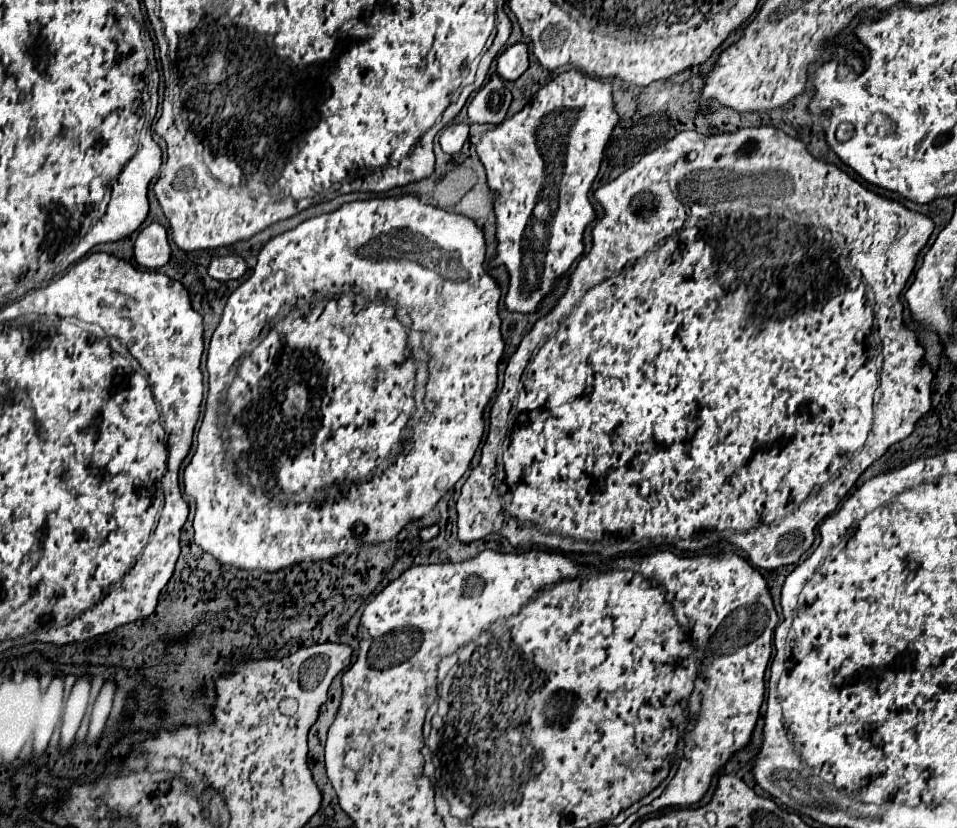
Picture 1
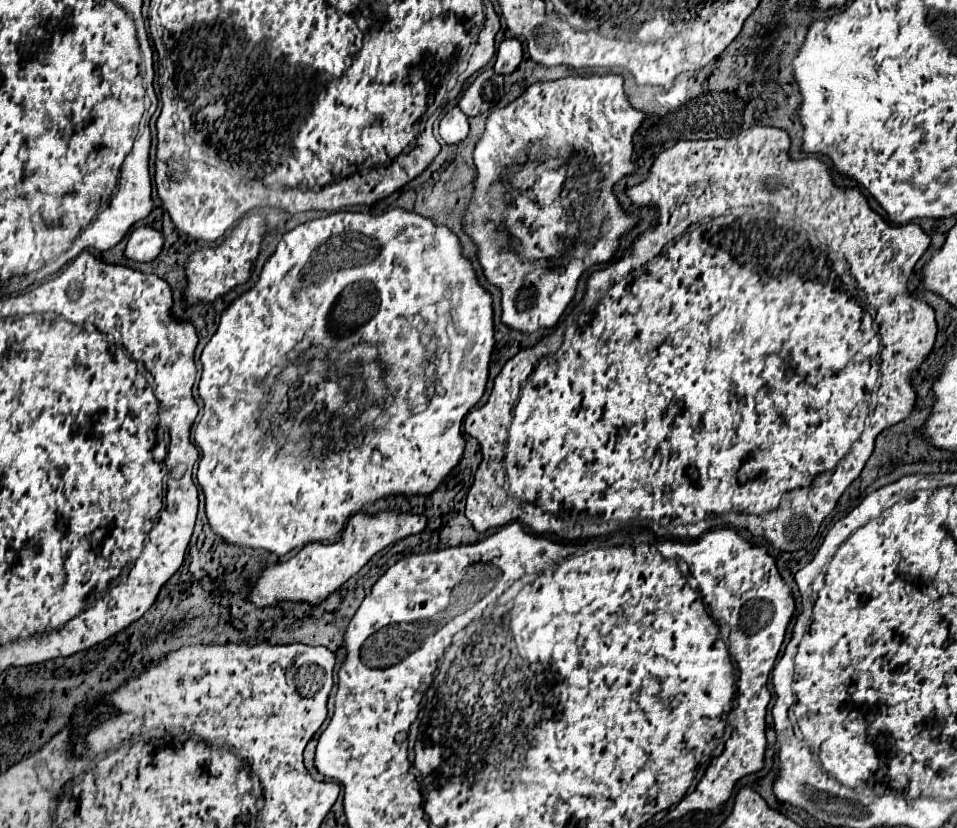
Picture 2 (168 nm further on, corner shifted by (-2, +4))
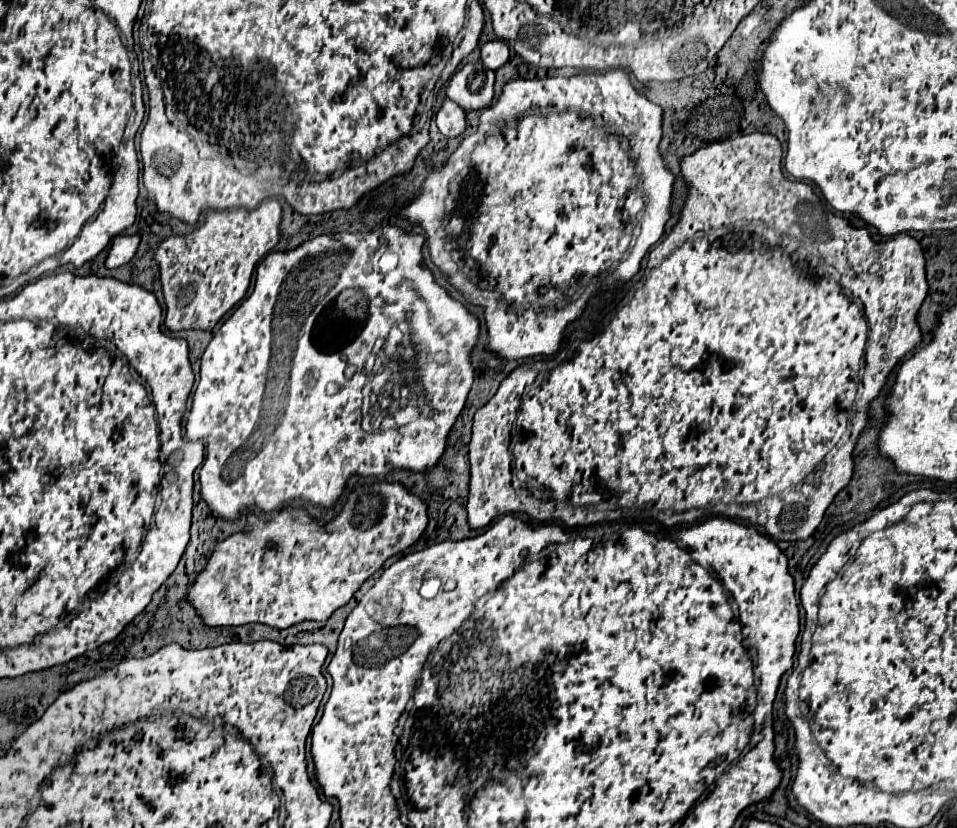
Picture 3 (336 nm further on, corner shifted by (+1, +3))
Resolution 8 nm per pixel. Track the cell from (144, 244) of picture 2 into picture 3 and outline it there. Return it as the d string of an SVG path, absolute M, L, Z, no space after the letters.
M116 236L110 244L110 252L108 252L108 258L104 262L106 268L118 268L118 266L124 266L132 260L132 256L136 254L138 250L138 242L140 242L140 236Z

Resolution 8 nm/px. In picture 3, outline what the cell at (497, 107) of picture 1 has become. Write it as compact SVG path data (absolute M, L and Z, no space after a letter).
M468 60L448 80L446 94L464 110L486 108L494 98L494 72L480 60Z

